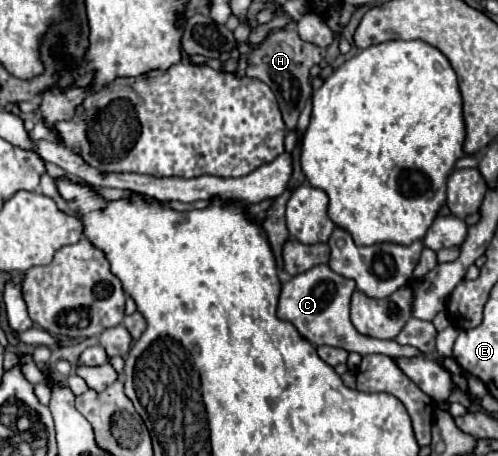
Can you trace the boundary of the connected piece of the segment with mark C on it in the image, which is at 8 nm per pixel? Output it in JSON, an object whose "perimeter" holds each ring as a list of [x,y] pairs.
{"perimeter":[[[327,264],[313,266],[311,270],[293,276],[283,284],[279,296],[277,314],[281,320],[291,322],[301,338],[309,340],[313,346],[337,346],[347,352],[357,352],[361,356],[367,354],[385,354],[385,356],[419,356],[417,350],[409,346],[399,346],[395,340],[377,340],[359,334],[349,320],[349,302],[355,290],[355,282],[351,278],[343,278],[335,274]]]}

